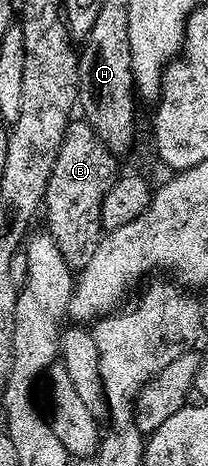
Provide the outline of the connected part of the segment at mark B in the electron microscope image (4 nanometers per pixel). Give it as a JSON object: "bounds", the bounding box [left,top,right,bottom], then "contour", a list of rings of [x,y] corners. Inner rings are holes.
{"bounds":[44,119,120,270],"contour":[[[85,119],[70,122],[56,154],[51,176],[48,178],[44,199],[48,235],[56,242],[56,250],[64,254],[64,262],[71,270],[80,270],[92,262],[98,243],[102,241],[102,200],[120,175],[115,153],[109,152],[104,142]]]}

